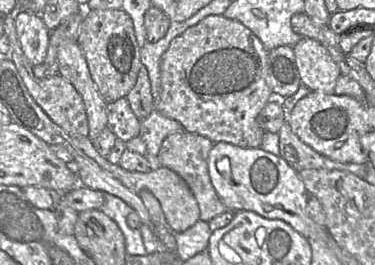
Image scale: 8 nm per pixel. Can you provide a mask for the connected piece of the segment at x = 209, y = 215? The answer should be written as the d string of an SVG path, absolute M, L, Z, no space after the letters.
M183 130L168 135L162 142L158 153L161 167L179 175L194 195L199 207L199 220L209 222L212 218L229 210L218 198L208 173L208 155L213 146L209 139Z

